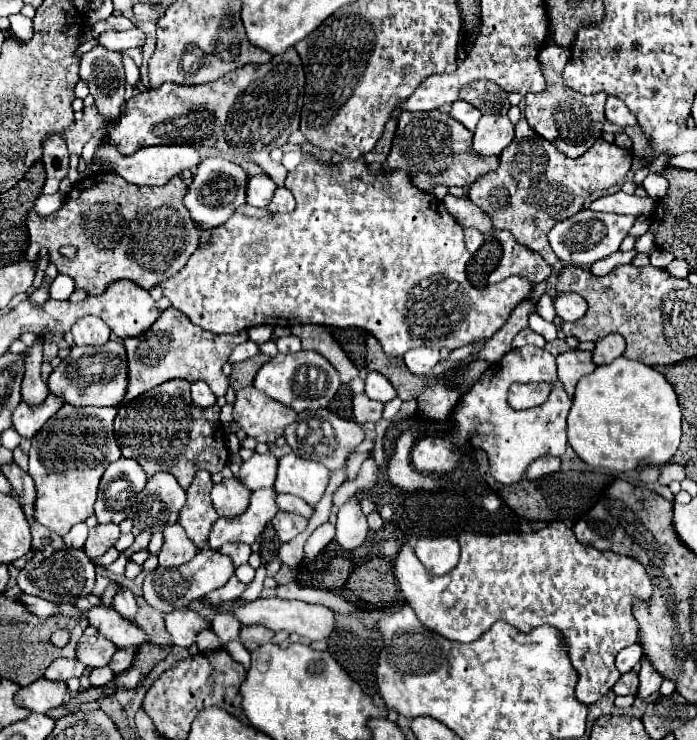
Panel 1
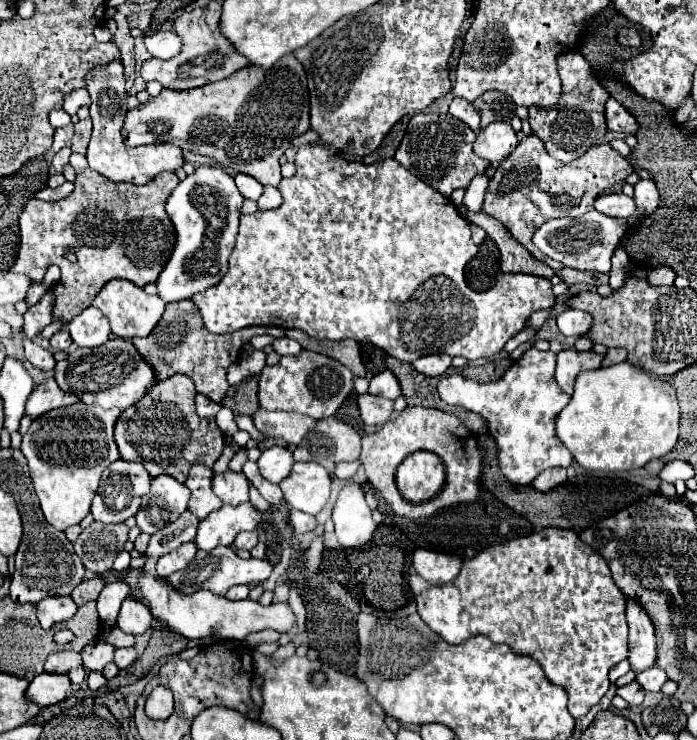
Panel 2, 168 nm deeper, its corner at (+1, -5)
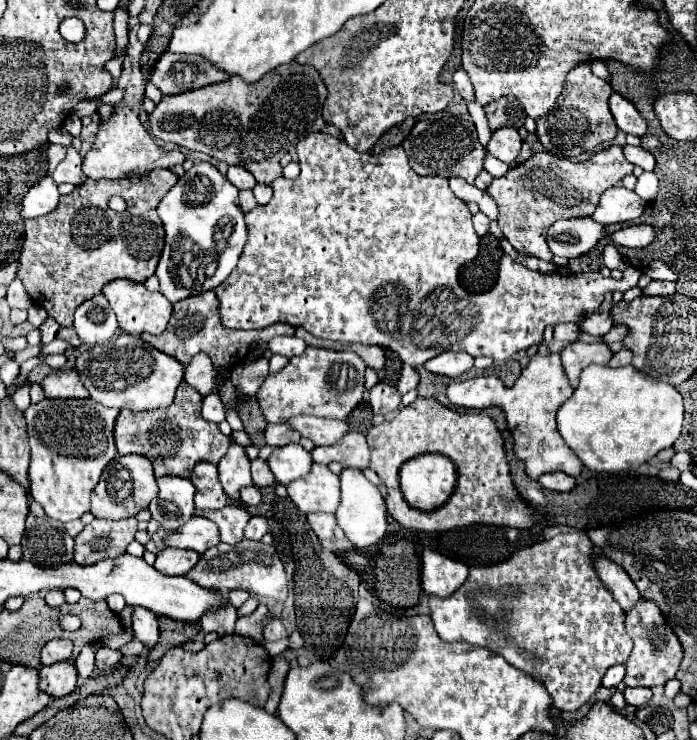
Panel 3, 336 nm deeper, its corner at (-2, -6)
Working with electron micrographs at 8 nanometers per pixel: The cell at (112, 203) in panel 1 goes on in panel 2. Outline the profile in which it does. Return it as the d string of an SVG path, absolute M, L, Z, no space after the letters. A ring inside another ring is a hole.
M85 169L77 173L75 179L75 191L55 203L47 203L41 199L31 199L21 217L19 217L19 227L21 227L21 251L11 267L13 273L25 273L33 279L33 283L41 283L43 275L49 265L59 265L61 267L61 281L53 287L55 295L55 309L53 309L53 319L61 317L65 321L71 321L77 313L87 309L91 305L91 299L101 291L105 283L111 279L129 279L137 287L145 287L149 283L155 283L163 267L167 265L173 245L177 239L177 233L173 229L173 223L165 211L165 203L169 199L169 193L177 187L179 179L175 173L161 173L155 177L149 185L129 185L129 183L113 183L105 177L101 177L93 169ZM67 247L77 247L77 263L69 263L63 257L63 251Z

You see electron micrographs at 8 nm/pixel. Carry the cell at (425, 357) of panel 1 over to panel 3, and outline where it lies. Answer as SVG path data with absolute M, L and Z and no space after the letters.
M444 352L424 364L426 370L432 374L448 376L448 378L458 378L464 372L468 372L474 366L474 358L466 352Z

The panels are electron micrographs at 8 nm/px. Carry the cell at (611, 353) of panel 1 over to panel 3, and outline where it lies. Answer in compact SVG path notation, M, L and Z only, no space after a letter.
M622 348L620 352L616 352L616 354L612 356L612 360L610 360L610 364L608 364L608 366L612 366L612 368L628 366L628 364L630 364L630 360L632 360L632 352L630 352L630 350L626 350L626 348Z

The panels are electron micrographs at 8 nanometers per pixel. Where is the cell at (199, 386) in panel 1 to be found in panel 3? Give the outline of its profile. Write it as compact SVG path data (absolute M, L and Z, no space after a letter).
M208 394L208 398L204 398L204 402L202 402L202 416L208 422L220 424L224 420L224 414L226 414L226 408L224 408L220 396L218 394Z

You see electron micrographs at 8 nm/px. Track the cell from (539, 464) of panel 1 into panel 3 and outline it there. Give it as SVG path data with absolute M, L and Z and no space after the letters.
M550 472L550 474L544 474L540 480L540 486L542 488L548 488L548 490L556 490L556 492L568 492L574 488L576 480L564 472Z

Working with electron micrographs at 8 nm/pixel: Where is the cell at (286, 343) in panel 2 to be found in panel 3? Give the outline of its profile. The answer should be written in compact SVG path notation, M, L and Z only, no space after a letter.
M276 336L268 342L268 350L272 354L280 354L280 356L286 356L286 358L300 356L306 346L308 344L302 338L296 338L296 336Z

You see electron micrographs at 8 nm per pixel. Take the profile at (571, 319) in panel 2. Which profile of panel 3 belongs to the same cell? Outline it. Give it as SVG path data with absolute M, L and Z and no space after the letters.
M596 312L596 314L592 314L592 318L588 318L588 322L580 324L582 332L588 332L598 338L602 338L612 326L614 326L614 322L612 322L610 312Z

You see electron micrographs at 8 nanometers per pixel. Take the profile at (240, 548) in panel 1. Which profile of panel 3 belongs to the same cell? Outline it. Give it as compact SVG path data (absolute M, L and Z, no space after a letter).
M252 516L246 530L244 530L244 538L250 538L250 540L260 540L264 534L268 532L268 524L266 524L266 518L264 516Z

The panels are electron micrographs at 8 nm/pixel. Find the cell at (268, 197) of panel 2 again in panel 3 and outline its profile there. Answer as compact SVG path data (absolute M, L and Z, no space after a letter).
M256 184L252 188L252 192L254 192L254 198L256 198L258 204L266 204L272 198L272 188L266 186L266 184Z

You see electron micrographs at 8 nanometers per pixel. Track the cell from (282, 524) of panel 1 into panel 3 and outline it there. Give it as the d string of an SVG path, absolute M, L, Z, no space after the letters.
M308 514L308 524L316 532L320 540L330 540L334 536L336 528L336 516L334 514Z

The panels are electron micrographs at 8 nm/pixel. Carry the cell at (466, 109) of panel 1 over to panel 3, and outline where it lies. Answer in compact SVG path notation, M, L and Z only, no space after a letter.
M458 66L452 80L454 80L454 88L460 92L460 96L466 102L470 102L474 98L474 88L472 88L472 82L470 82L470 78L468 78L468 74L466 74L466 70L462 66Z

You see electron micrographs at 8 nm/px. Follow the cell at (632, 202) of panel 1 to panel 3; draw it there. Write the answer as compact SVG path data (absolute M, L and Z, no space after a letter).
M612 186L602 196L600 202L590 216L598 224L618 224L618 222L632 222L636 220L646 202L634 192L624 186Z

